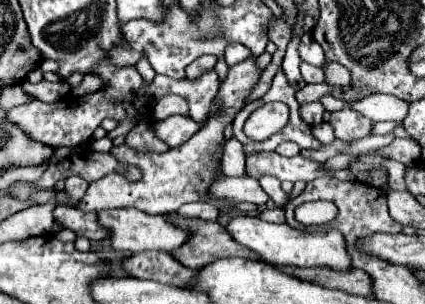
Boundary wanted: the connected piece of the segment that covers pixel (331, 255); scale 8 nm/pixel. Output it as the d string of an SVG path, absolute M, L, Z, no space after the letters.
M237 215L231 217L225 225L227 233L231 233L231 237L255 251L263 261L275 263L275 265L293 265L293 267L331 267L337 271L345 271L351 267L351 259L345 251L345 241L343 235L337 229L329 229L327 231L299 231L289 227L287 223L267 223L261 221L259 217L251 217L251 215Z

